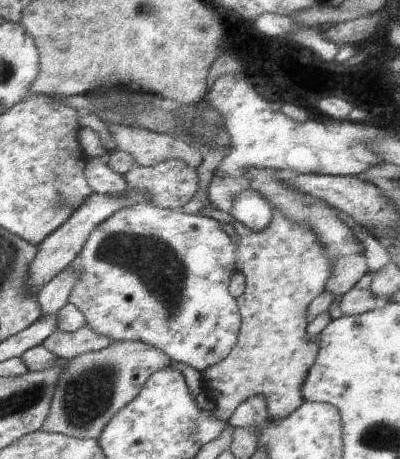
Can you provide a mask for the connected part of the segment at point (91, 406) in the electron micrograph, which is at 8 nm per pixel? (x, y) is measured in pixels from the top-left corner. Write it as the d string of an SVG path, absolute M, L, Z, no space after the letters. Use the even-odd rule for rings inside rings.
M140 340L112 341L100 351L64 360L65 370L50 399L48 418L41 430L97 441L112 417L138 395L145 381L170 363L170 357L163 351Z

